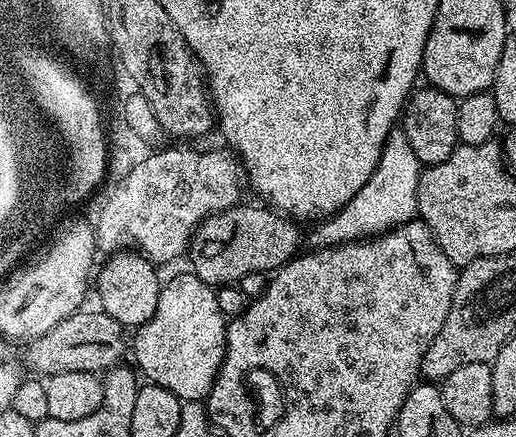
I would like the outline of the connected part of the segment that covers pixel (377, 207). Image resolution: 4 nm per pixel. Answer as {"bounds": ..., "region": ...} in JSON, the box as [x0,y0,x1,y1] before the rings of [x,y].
{"bounds":[305,129,421,251],"region":[[[401,129],[391,132],[391,136],[385,141],[381,161],[377,161],[377,169],[373,169],[373,177],[361,185],[359,192],[355,194],[341,210],[335,212],[326,221],[320,222],[307,237],[305,243],[310,250],[320,251],[326,247],[336,247],[342,243],[354,243],[360,239],[366,239],[373,235],[382,235],[384,231],[392,231],[403,223],[410,223],[419,214],[417,205],[417,185],[419,184],[419,173],[421,164],[417,153],[409,146],[409,137]]]}

